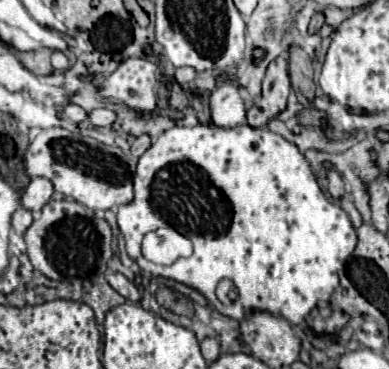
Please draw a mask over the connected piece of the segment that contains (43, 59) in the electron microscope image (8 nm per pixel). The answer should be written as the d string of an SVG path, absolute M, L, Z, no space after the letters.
M50 49L42 51L32 51L32 53L18 53L22 57L22 65L30 69L34 75L50 75L52 65L50 65Z

